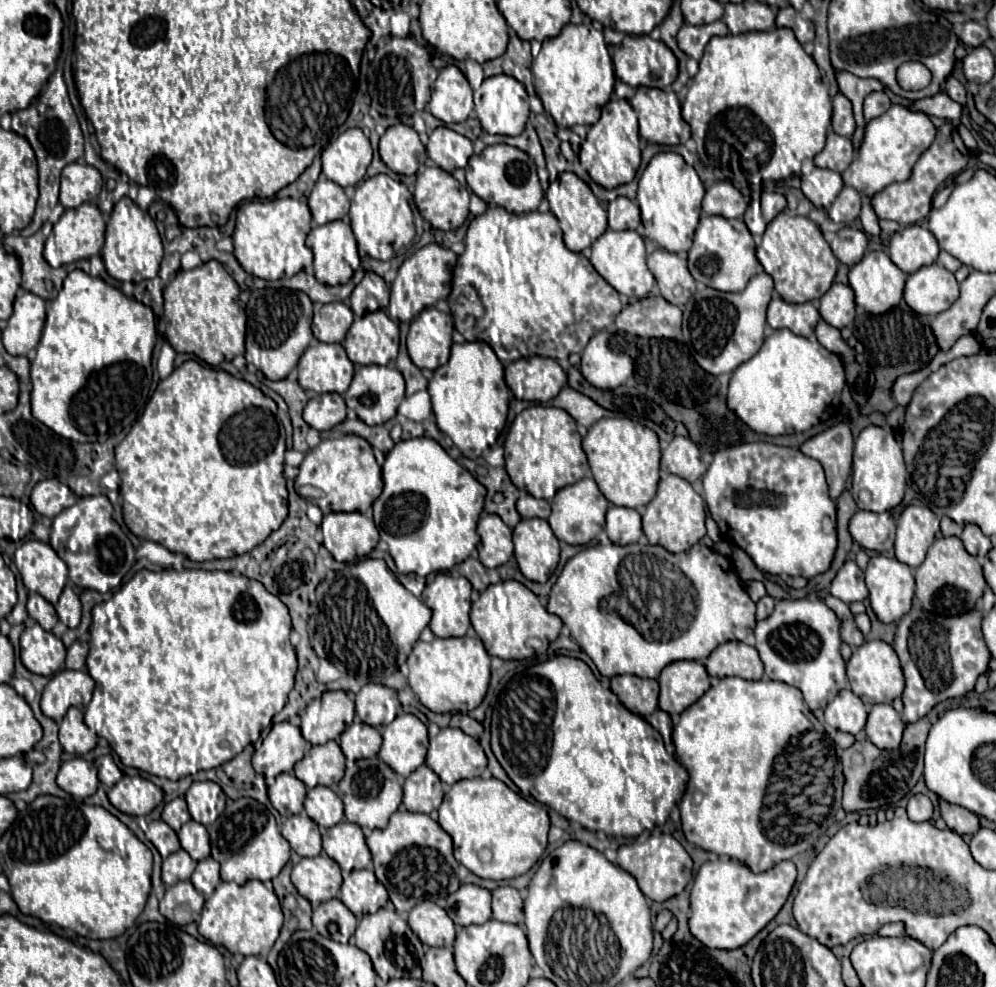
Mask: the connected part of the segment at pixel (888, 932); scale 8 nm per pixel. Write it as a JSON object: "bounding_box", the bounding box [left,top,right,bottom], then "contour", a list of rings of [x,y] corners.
{"bounding_box":[878,922,904,936],"contour":[[[890,922],[890,924],[884,924],[880,930],[878,930],[880,936],[902,936],[904,934],[904,924],[902,922]]]}

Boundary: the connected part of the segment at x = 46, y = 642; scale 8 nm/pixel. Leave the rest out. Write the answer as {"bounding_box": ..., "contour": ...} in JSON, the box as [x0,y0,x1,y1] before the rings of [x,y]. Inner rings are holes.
{"bounding_box":[20,624,66,676],"contour":[[[32,624],[20,636],[20,660],[22,664],[40,676],[52,676],[60,670],[66,658],[66,648],[60,638],[46,632],[42,626]]]}

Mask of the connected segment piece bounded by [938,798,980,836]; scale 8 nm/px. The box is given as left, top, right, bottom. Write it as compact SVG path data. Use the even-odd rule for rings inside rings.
M942 798L938 800L938 806L940 806L940 814L942 814L946 826L950 830L954 830L956 834L960 834L960 836L974 834L980 828L980 818L970 814L966 808L950 804L950 802L942 800Z

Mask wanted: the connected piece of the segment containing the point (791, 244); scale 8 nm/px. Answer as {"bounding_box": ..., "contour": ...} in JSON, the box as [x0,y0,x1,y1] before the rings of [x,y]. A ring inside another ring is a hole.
{"bounding_box":[756,212,838,302],"contour":[[[786,212],[778,214],[778,218],[767,225],[764,240],[756,248],[756,256],[764,270],[772,276],[774,289],[786,302],[818,300],[834,282],[838,266],[838,260],[824,240],[820,228],[806,216],[790,216]]]}

